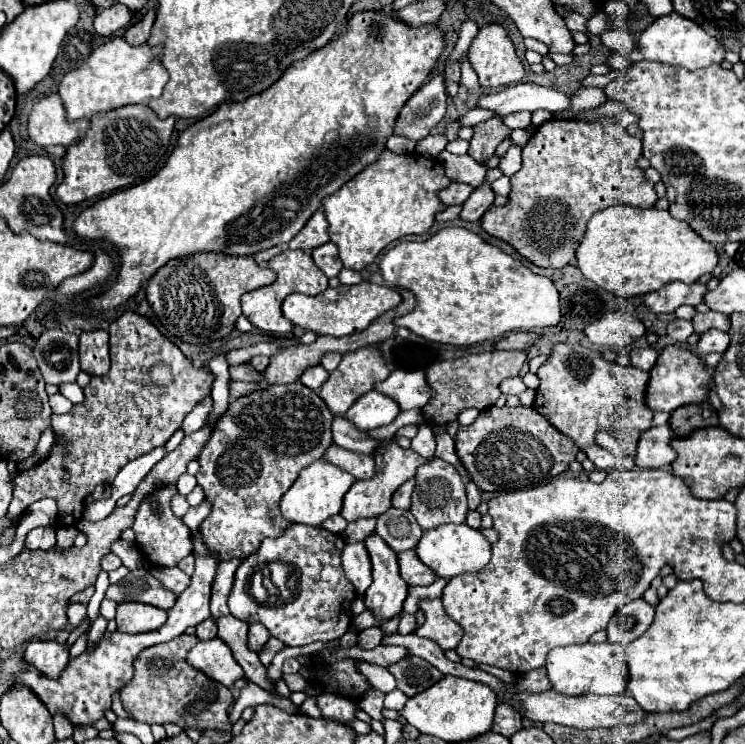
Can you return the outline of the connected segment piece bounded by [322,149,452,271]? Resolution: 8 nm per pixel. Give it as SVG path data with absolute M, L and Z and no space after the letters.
M388 149L382 151L378 161L368 165L334 195L322 201L330 223L330 241L338 247L342 265L346 269L360 271L398 237L428 233L436 213L446 209L438 199L438 191L446 189L450 183L452 181L446 177L438 159L422 157L418 153L396 155Z

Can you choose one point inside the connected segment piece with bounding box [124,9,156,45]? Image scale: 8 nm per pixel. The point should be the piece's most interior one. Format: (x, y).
(136, 34)

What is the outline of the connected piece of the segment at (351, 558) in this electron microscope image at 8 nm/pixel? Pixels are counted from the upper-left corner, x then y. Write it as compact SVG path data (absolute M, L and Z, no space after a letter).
M348 543L342 553L342 567L346 577L356 587L358 595L364 595L366 589L372 585L372 563L364 543Z

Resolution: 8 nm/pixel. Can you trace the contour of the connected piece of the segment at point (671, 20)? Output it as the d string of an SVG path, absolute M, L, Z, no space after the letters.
M676 11L658 17L652 25L648 25L648 29L640 35L638 41L638 49L640 53L644 53L644 59L650 61L662 61L674 67L686 67L686 69L704 69L710 67L714 63L722 63L726 49L720 45L720 41L716 41L716 37L704 33L704 29L700 29L700 25L696 25L694 21L680 17Z

